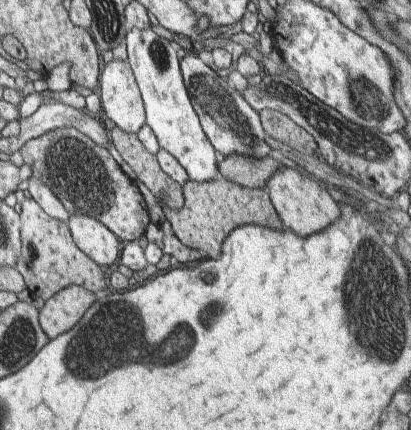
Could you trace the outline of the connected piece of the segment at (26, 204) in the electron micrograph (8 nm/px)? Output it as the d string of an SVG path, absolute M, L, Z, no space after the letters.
M33 198L21 202L20 234L21 256L16 269L24 277L32 298L49 300L60 290L71 285L85 287L95 293L106 289L105 274L101 266L91 260L75 244L67 223L51 218Z

